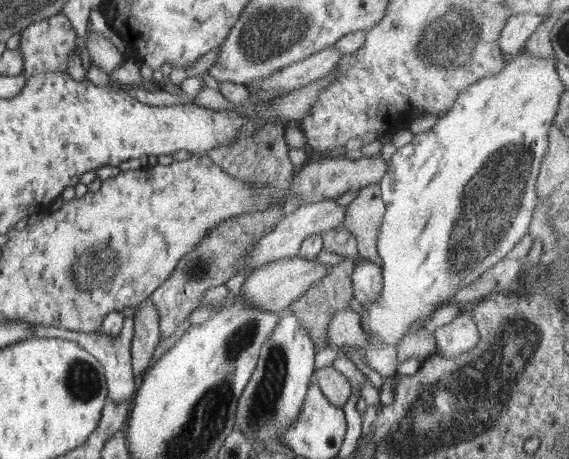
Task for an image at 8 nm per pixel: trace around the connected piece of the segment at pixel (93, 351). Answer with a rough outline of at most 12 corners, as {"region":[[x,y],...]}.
{"region":[[134,316],[117,337],[37,325],[33,338],[72,340],[104,367],[108,397],[131,401]]}

